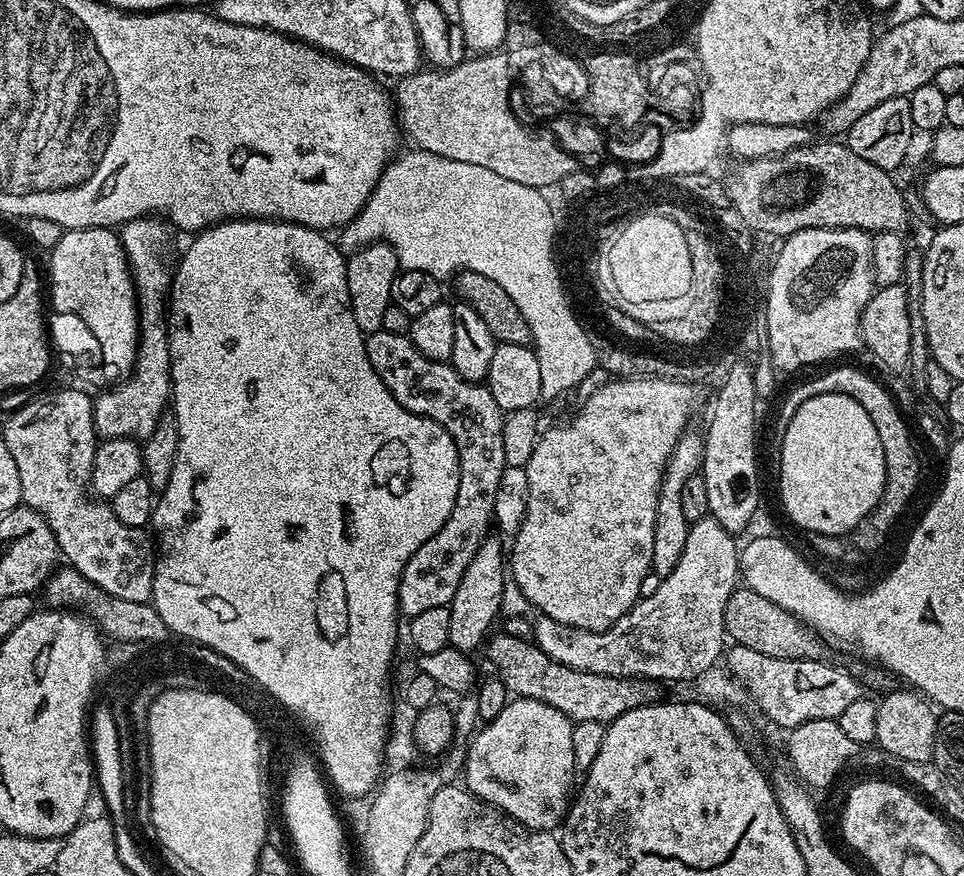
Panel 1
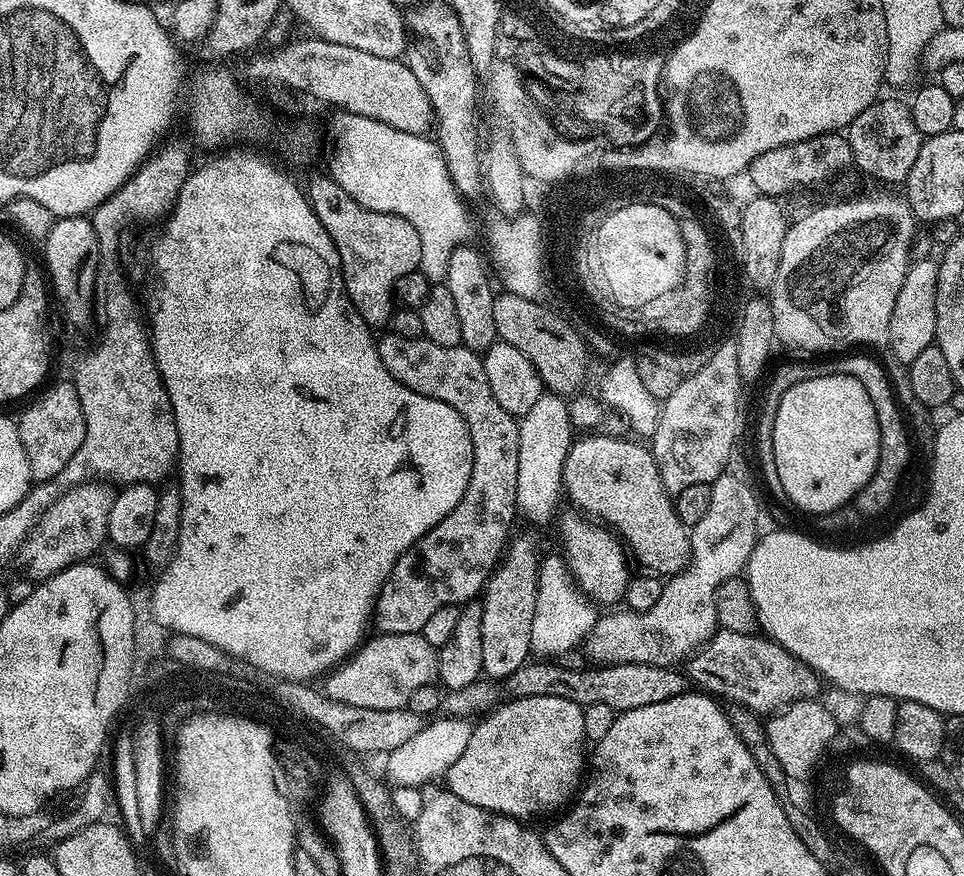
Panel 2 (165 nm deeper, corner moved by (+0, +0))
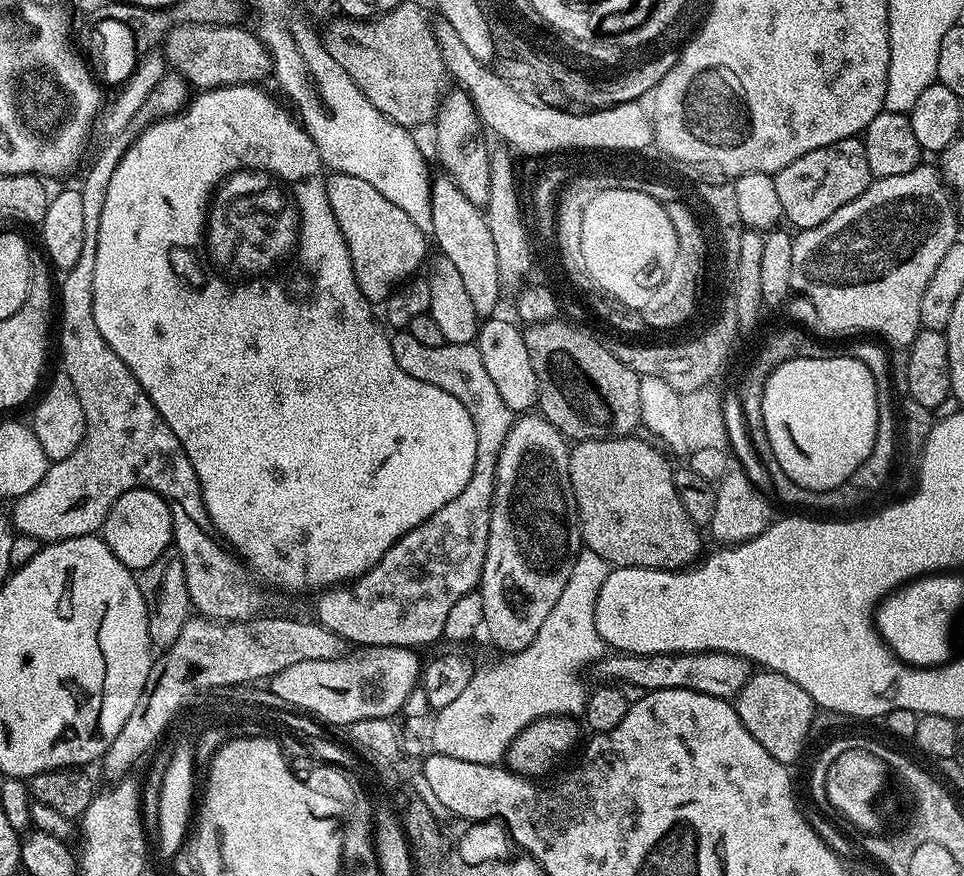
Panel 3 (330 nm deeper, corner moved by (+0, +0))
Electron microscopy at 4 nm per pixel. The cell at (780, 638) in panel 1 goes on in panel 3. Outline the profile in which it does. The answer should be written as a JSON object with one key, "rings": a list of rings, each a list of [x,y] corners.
{"rings":[[[635,435],[631,436],[620,436],[616,440],[581,440],[571,445],[568,457],[570,458],[570,482],[568,483],[569,488],[572,490],[572,503],[576,506],[576,518],[580,522],[580,538],[585,549],[594,551],[599,557],[604,558],[608,565],[612,568],[661,568],[662,570],[679,570],[687,568],[699,561],[702,556],[700,552],[700,532],[701,529],[694,523],[690,522],[690,518],[686,518],[686,510],[682,510],[682,502],[678,502],[678,490],[674,490],[674,478],[672,473],[674,471],[673,465],[668,465],[668,460],[655,448],[652,444],[647,444],[644,440],[636,440]]]}

